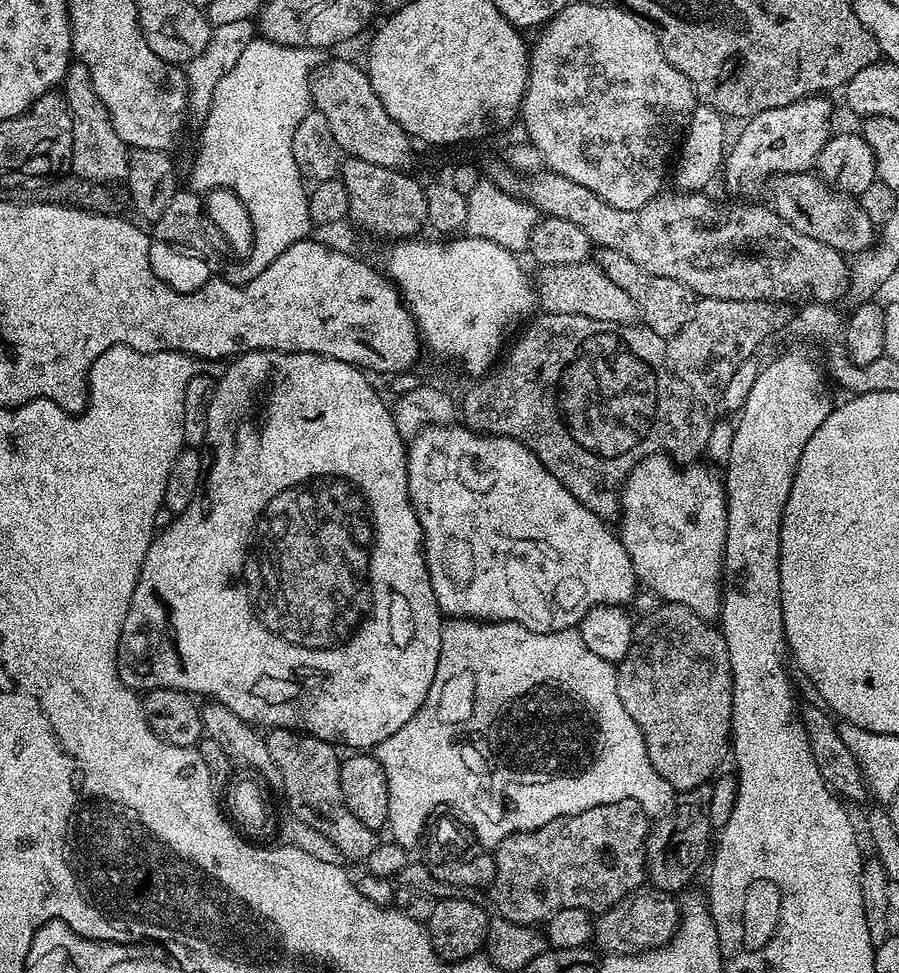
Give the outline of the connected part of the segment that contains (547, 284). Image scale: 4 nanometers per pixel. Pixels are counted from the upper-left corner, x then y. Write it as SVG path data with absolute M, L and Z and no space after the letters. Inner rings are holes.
M595 263L546 264L534 276L534 287L539 307L554 314L582 314L598 322L630 324L637 319L638 309L634 301L622 290L622 286L610 282Z

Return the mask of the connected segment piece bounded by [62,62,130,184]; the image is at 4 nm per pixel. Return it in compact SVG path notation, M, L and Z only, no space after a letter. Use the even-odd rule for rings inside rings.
M79 62L69 63L68 73L65 74L62 85L62 95L68 101L68 113L72 119L71 171L90 182L114 184L127 181L130 149L122 142L122 138L118 138L118 130L114 130L110 122L106 106L102 106L98 94L94 94L87 66Z

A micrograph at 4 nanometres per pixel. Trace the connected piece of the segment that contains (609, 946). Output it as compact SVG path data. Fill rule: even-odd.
M651 886L637 888L624 900L618 901L613 908L607 908L595 917L592 926L595 947L608 956L635 956L637 952L663 948L676 935L682 919L681 909L676 909L676 904L672 900L675 899L669 893Z

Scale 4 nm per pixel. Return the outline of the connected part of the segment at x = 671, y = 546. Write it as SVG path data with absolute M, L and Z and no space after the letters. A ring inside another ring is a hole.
M647 456L624 479L618 493L618 503L618 535L622 546L626 548L626 554L632 558L637 581L647 591L658 594L661 601L681 604L694 610L694 614L703 620L715 621L720 614L728 517L728 498L721 477L703 468L700 462L680 467L671 456Z

